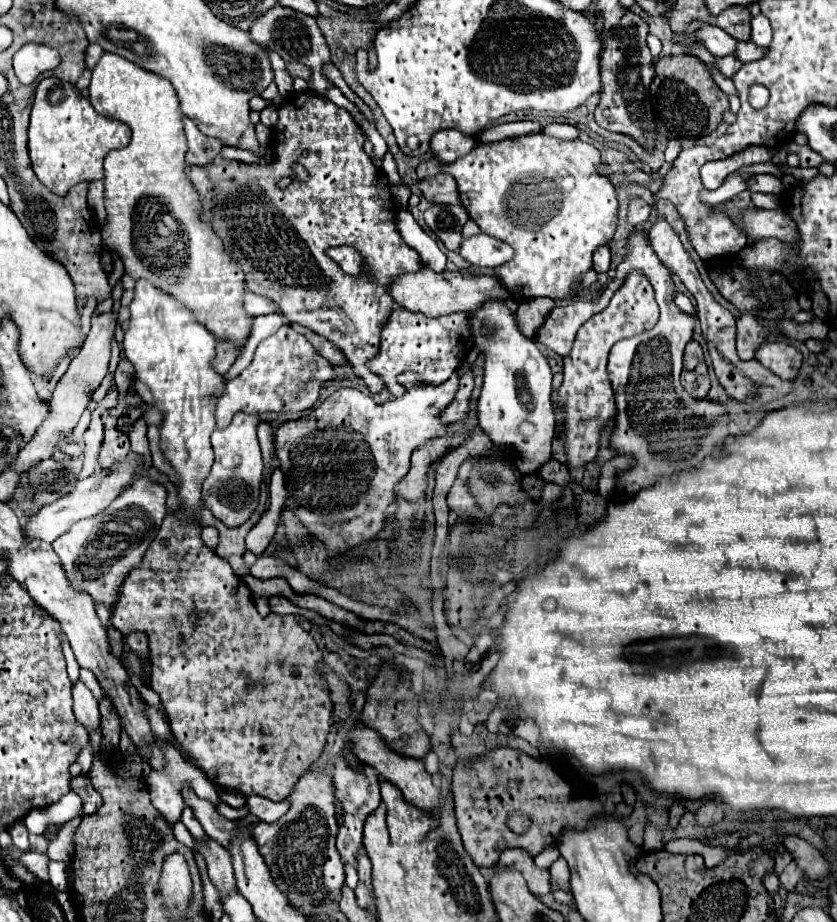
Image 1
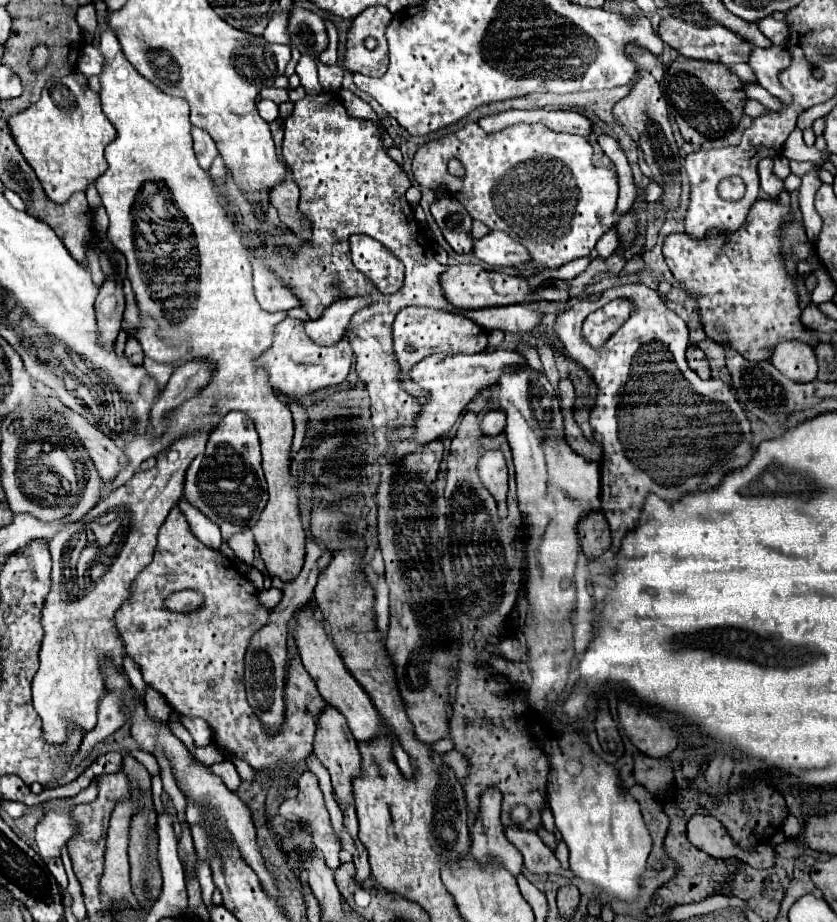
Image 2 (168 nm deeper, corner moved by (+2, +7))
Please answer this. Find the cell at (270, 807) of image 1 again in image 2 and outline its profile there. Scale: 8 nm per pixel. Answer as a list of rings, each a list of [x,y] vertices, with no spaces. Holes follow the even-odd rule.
[[[304,772],[298,780],[298,796],[288,798],[282,802],[278,814],[284,816],[286,820],[300,822],[306,828],[310,828],[314,846],[324,854],[326,866],[336,870],[340,862],[340,842],[334,836],[332,824],[330,824],[330,814],[324,806],[324,796],[318,786],[318,778],[312,772]]]

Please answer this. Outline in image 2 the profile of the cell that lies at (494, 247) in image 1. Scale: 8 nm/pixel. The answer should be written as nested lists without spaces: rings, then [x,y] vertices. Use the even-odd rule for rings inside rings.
[[[502,230],[490,232],[488,236],[476,240],[474,242],[474,254],[482,262],[486,262],[490,266],[500,266],[500,268],[526,264],[530,260],[530,252],[526,252],[526,248],[522,244],[512,240]]]

